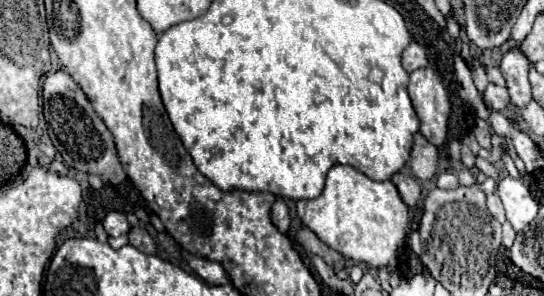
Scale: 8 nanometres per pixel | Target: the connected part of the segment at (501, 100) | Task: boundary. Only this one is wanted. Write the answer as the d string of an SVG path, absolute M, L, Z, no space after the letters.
M488 83L482 97L484 97L486 107L490 105L490 109L494 109L494 111L506 111L506 107L510 105L510 95L508 95L506 87L498 87L498 85Z

